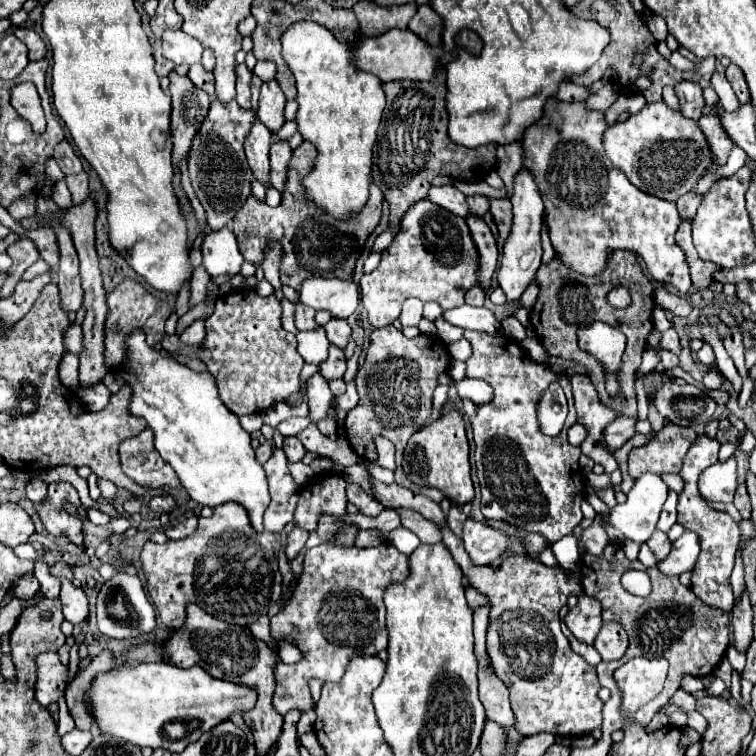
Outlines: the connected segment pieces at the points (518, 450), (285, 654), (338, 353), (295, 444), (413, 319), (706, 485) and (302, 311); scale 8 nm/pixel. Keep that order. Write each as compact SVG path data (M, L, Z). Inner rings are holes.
M466 331L464 337L472 343L472 357L466 361L466 377L478 377L492 385L494 399L488 405L478 407L476 417L470 419L474 429L474 443L476 443L476 467L478 467L478 481L482 491L482 515L492 521L508 521L528 531L542 533L550 543L558 541L560 537L572 533L572 529L582 521L582 493L584 483L578 467L580 449L572 447L566 439L566 431L576 423L576 409L574 407L573 393L568 377L552 373L546 365L534 363L520 345L516 345L514 339L508 335L496 335L490 337L480 331ZM550 383L564 385L564 393L568 403L568 414L564 429L556 437L546 437L538 429L536 421L536 403L540 393Z
M283 641L279 643L279 658L283 663L291 664L302 659L302 653L296 647ZM284 644L284 645L283 645Z
M330 345L330 357L318 367L320 373L330 381L330 379L340 379L346 373L346 357L344 351L336 345Z
M284 437L284 443L282 443L282 449L284 449L284 453L286 453L286 457L288 457L288 461L300 461L302 457L304 457L304 453L306 453L306 449L304 449L304 445L300 443L300 439L298 437Z
M408 299L402 307L402 315L400 315L400 323L404 327L416 327L420 317L422 317L422 301L420 299Z
M730 457L726 463L714 463L698 479L698 491L706 501L732 503L736 491L736 461Z
M298 303L296 305L296 327L298 327L298 331L314 331L318 327L318 323L314 321L314 315L316 315L316 311Z

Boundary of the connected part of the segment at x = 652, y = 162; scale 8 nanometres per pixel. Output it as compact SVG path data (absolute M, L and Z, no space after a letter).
M664 101L644 105L636 115L616 123L604 133L608 159L624 171L630 183L648 195L676 201L696 187L696 181L712 165L712 157L696 121L666 107Z

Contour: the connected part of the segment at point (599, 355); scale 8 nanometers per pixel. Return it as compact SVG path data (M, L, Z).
M596 321L590 327L578 331L578 343L584 351L588 351L590 355L602 361L606 377L608 377L606 389L610 395L614 395L618 391L616 371L620 367L620 357L626 347L624 333L602 321Z

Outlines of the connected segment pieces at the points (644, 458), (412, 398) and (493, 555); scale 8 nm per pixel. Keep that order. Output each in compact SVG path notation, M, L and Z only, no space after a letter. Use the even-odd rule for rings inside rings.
M668 423L644 447L634 447L628 455L628 475L638 479L642 473L680 473L684 455L696 441L698 433L690 427Z
M393 325L374 331L370 337L366 361L356 373L360 401L354 409L346 413L344 419L346 439L362 459L378 459L374 437L382 435L390 439L395 447L395 482L411 488L414 493L428 496L437 503L444 499L443 493L434 487L420 487L412 483L405 475L401 464L410 435L416 433L416 429L432 413L432 391L438 383L439 375L448 372L450 368L448 359L450 355L442 339L438 337L420 335L416 339L408 339Z
M468 519L464 523L464 547L474 565L488 565L502 559L512 547L512 535L486 523Z

